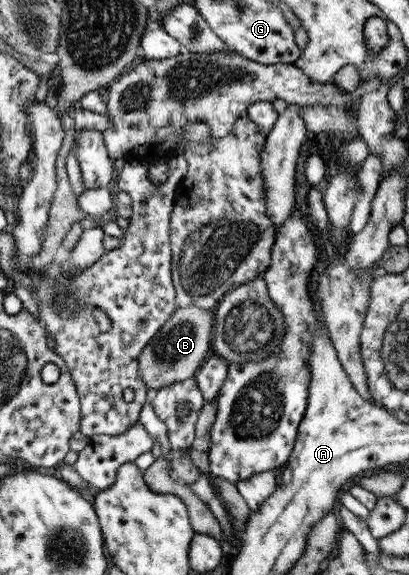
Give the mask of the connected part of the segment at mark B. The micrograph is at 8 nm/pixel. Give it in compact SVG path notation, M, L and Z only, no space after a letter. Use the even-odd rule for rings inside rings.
M195 304L175 308L171 318L143 348L138 359L140 376L147 387L161 389L193 378L212 350L214 327L213 309L201 309Z

